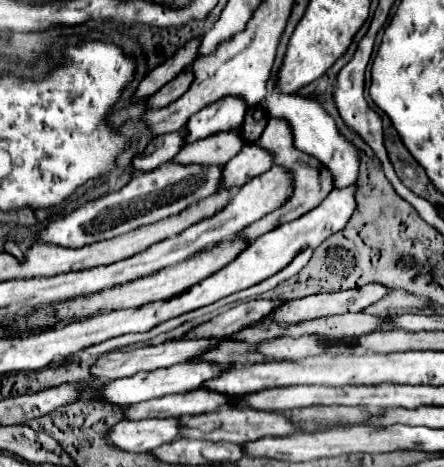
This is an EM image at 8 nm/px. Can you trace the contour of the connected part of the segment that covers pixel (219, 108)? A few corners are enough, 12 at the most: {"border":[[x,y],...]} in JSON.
{"border":[[223,98],[187,122],[187,140],[239,128],[247,108]]}

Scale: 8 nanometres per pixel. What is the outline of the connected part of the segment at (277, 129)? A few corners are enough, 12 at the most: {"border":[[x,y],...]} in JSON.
{"border":[[271,120],[259,146],[295,180],[291,200],[235,236],[255,240],[297,220],[331,192],[331,176]]}

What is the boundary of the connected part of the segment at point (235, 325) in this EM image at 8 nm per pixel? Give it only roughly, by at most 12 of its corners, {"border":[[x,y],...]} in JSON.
{"border":[[249,300],[191,328],[195,340],[227,338],[269,316],[281,300]]}

